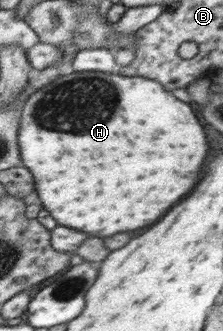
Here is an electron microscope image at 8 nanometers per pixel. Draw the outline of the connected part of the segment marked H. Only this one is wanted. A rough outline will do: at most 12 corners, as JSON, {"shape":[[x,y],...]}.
{"shape":[[59,74],[20,107],[57,225],[155,223],[205,133],[157,80]]}

